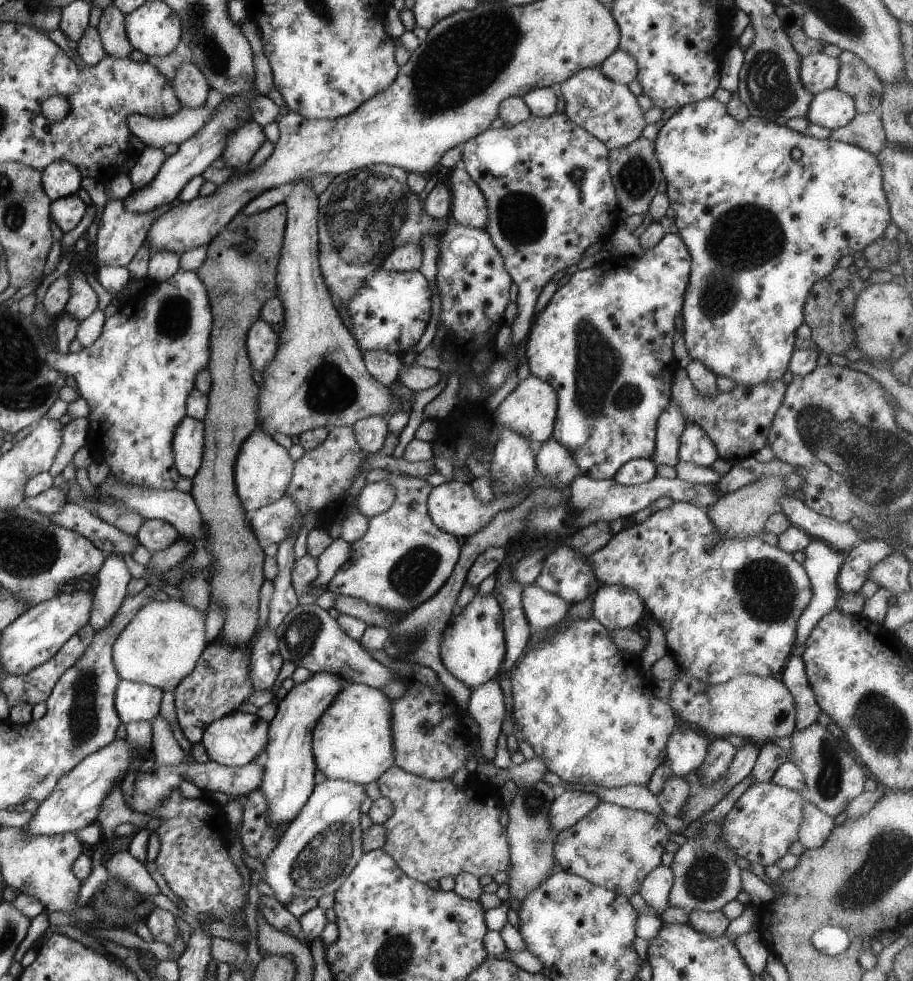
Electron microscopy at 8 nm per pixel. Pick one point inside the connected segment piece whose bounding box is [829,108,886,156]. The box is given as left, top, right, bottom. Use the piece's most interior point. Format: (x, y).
(865, 130)

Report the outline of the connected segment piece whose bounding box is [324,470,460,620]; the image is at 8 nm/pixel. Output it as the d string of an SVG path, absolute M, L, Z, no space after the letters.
M389 470L383 479L395 489L392 505L369 518L365 534L349 545L347 562L333 574L324 588L334 595L353 597L371 606L378 606L399 620L411 609L431 598L443 586L459 558L460 544L457 538L437 528L430 519L426 500L431 487L425 480L399 476Z

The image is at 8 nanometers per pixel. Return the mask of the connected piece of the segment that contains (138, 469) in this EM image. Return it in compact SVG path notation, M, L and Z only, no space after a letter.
M177 269L171 278L168 278L162 283L161 290L155 290L153 293L144 293L134 301L127 301L120 304L118 310L108 318L104 319L102 330L99 337L94 340L91 346L81 348L76 353L67 353L66 355L59 354L55 349L49 349L46 352L45 364L54 371L65 373L73 376L75 384L78 388L78 394L85 399L89 405L89 414L86 416L88 420L88 434L86 443L92 450L93 458L98 458L99 462L105 462L109 465L108 474L111 477L119 479L121 482L129 485L140 486L146 489L174 489L175 481L179 476L174 467L172 455L172 436L179 421L186 415L185 403L186 398L194 388L194 378L200 370L203 370L208 365L210 357L209 337L212 329L212 314L205 292L205 287L195 271L183 271Z

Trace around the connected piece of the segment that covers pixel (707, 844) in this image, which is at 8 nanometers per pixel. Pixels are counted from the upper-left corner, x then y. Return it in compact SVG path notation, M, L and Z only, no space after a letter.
M720 819L717 823L699 825L701 832L698 838L689 839L673 855L673 880L666 896L668 906L683 908L687 915L692 911L712 913L730 900L735 899L740 891L740 869L735 865L736 854L720 838Z

